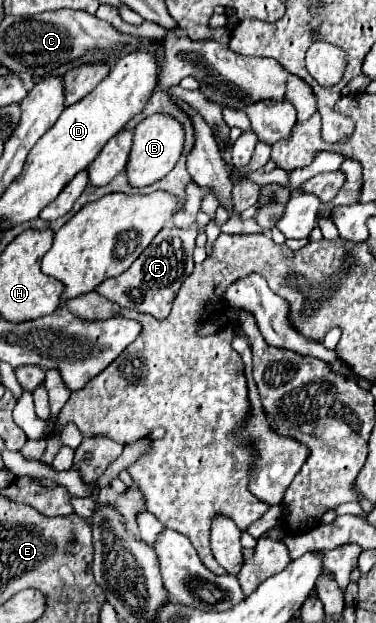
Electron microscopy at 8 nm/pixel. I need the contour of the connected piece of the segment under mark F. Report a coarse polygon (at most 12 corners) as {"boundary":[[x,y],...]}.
{"boundary":[[164,226],[96,292],[166,318],[192,274],[196,228]]}

